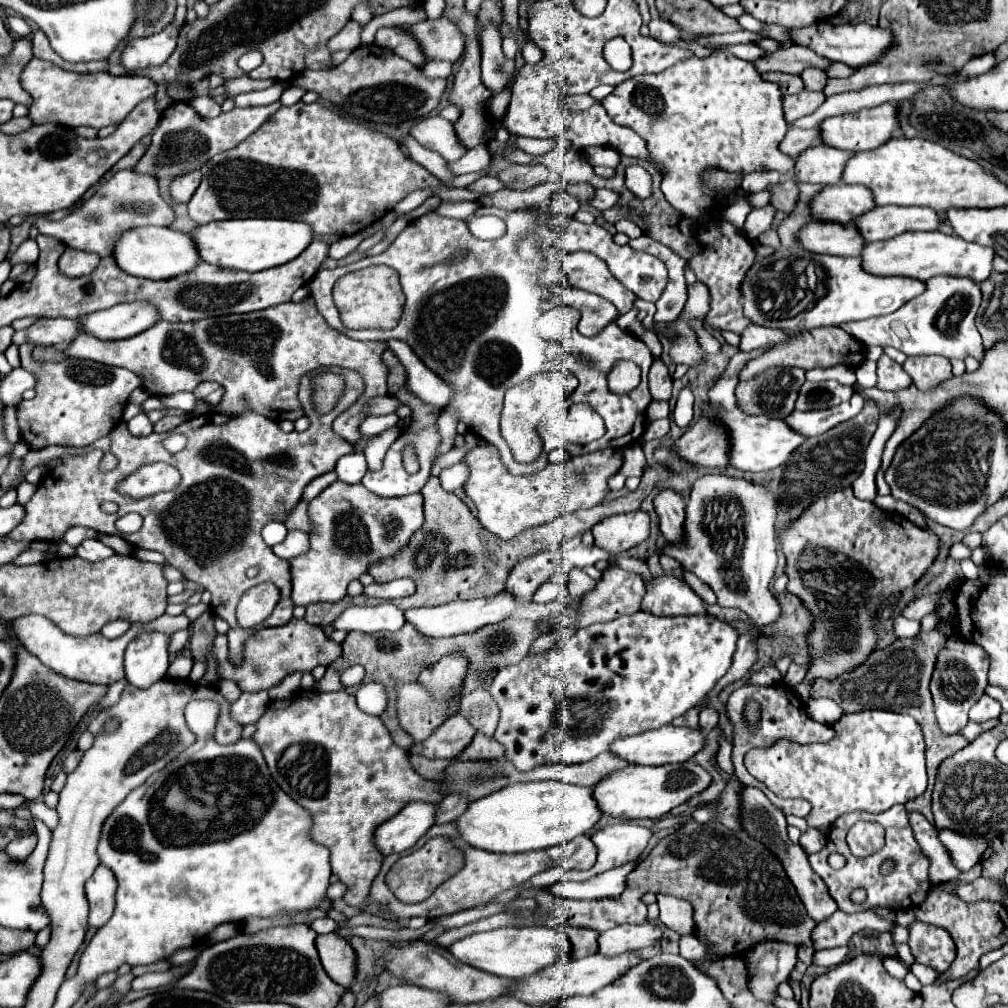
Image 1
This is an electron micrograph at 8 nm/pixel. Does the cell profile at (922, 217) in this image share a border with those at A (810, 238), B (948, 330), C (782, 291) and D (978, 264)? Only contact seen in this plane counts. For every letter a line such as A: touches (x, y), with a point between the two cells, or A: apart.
A: touches (859, 231)
B: apart
C: apart
D: touches (901, 234)

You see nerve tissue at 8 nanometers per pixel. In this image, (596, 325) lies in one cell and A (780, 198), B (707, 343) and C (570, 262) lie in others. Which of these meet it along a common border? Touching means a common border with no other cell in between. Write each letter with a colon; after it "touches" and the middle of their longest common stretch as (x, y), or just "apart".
A: apart
B: apart
C: touches (600, 296)

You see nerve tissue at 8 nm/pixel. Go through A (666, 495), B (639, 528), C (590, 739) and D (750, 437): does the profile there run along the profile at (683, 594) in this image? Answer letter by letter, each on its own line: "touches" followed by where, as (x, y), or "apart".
A: apart
B: apart
C: touches (670, 615)
D: apart

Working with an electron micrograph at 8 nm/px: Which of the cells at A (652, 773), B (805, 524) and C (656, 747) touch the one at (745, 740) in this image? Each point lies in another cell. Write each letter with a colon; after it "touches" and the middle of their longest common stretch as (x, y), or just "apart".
A: apart
B: touches (797, 696)
C: apart

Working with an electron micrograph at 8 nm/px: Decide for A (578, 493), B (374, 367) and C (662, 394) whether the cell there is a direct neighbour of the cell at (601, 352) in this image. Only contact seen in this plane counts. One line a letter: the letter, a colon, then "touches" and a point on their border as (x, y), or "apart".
A: touches (507, 467)
B: touches (339, 330)
C: touches (647, 380)

